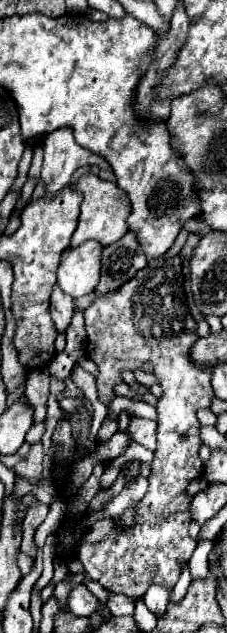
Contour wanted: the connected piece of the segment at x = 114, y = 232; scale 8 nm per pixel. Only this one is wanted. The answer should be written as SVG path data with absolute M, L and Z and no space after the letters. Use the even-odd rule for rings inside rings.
M82 175L76 181L76 189L84 193L84 199L80 203L80 217L78 217L78 227L72 235L72 247L78 247L80 243L88 241L88 239L96 239L98 243L102 243L104 247L114 243L116 239L120 239L126 231L126 219L130 215L130 201L126 199L126 191L122 191L116 183L112 181L104 181L96 175Z

